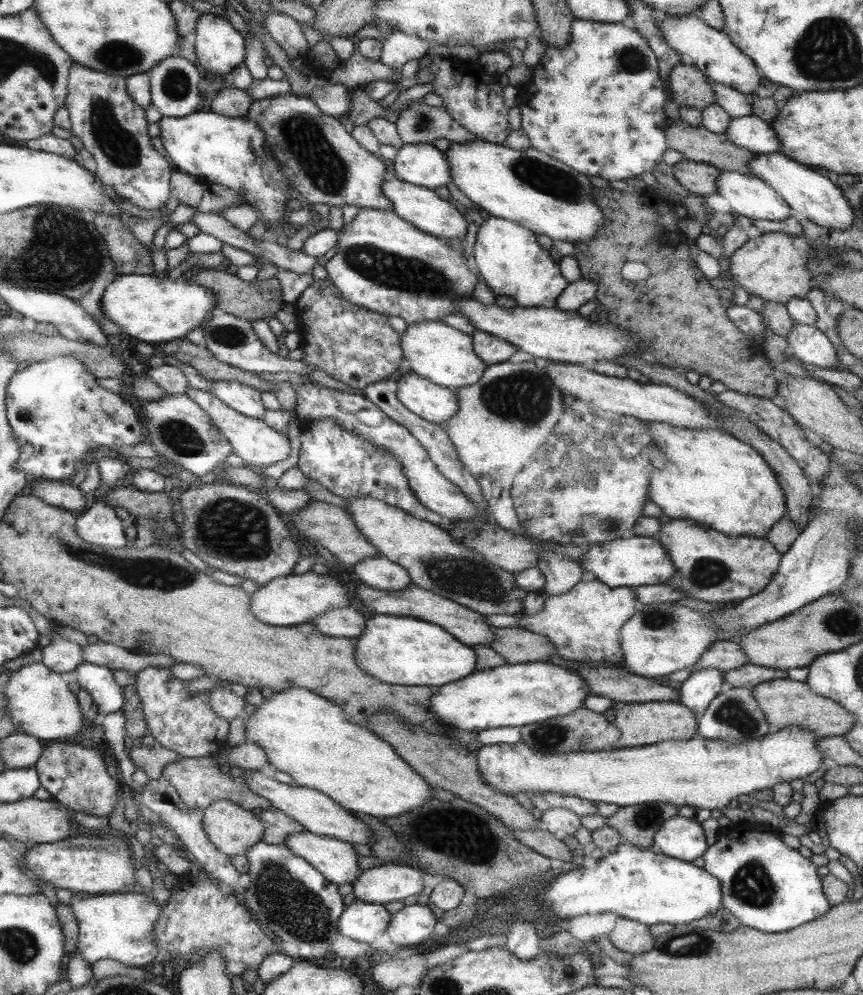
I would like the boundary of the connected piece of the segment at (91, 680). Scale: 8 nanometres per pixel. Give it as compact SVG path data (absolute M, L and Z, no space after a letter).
M83 662L77 668L78 686L85 687L98 706L101 717L119 712L125 706L123 687L117 684L113 669Z

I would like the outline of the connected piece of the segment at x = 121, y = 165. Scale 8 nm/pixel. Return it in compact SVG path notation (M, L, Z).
M74 65L70 72L69 96L66 107L72 118L72 130L97 162L95 174L131 204L156 209L164 204L169 192L169 174L175 166L169 155L153 146L149 134L149 110L137 105L125 89L125 77Z

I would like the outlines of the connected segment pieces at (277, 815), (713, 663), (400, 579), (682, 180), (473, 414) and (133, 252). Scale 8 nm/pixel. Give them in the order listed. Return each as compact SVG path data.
M269 806L269 810L257 808L251 810L264 826L264 834L261 834L261 842L271 843L273 845L283 844L287 834L291 832L305 832L301 823L298 823L293 817Z
M717 639L709 645L708 650L695 662L689 669L690 671L701 669L703 667L713 667L720 671L735 670L746 664L745 653L739 644L731 640Z
M381 555L375 558L365 558L351 569L357 580L377 590L385 590L385 592L401 590L411 583L409 574L402 566L389 562L389 559Z
M685 158L671 166L674 178L689 192L700 196L716 194L717 174L720 170L713 165L687 161Z
M503 361L486 365L477 382L454 391L458 412L441 426L457 451L459 461L476 479L483 500L492 510L493 521L512 534L529 538L517 520L509 488L513 476L529 462L531 454L560 420L563 414L561 390L549 382L540 363Z
M101 212L92 219L105 237L110 258L113 258L117 272L121 272L121 275L150 275L158 270L151 265L151 256L147 253L147 248L131 234L119 214Z

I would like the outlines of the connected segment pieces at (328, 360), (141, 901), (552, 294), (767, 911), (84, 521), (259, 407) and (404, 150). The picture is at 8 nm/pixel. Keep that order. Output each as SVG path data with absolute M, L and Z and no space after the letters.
M315 281L293 303L299 321L299 348L304 363L322 370L335 380L363 389L371 382L385 381L397 370L403 353L399 334L387 324L387 316L345 300L331 281Z
M141 892L120 894L76 894L70 905L79 925L77 949L84 960L95 965L99 960L117 960L127 967L139 968L155 958L157 948L152 944L151 931L158 920L159 906L151 904Z
M483 215L473 244L473 260L486 286L496 295L511 296L517 307L543 307L545 302L553 304L561 290L568 286L567 280L561 278L557 264L535 242L533 232L503 218Z
M733 826L720 828L717 841L705 850L701 856L702 867L721 883L722 907L729 910L740 925L763 933L781 933L822 918L830 910L828 898L822 891L822 880L815 872L815 864L809 862L809 857L803 858L797 850L791 850L793 848L785 845L775 830L767 828L762 832L755 826L741 831Z
M105 500L97 501L78 515L76 530L80 538L99 547L123 548L128 545L123 520Z
M211 380L211 394L249 418L262 419L265 408L260 399L260 391L237 380Z
M403 143L390 161L390 166L401 181L426 189L439 188L451 182L445 153L431 143Z

